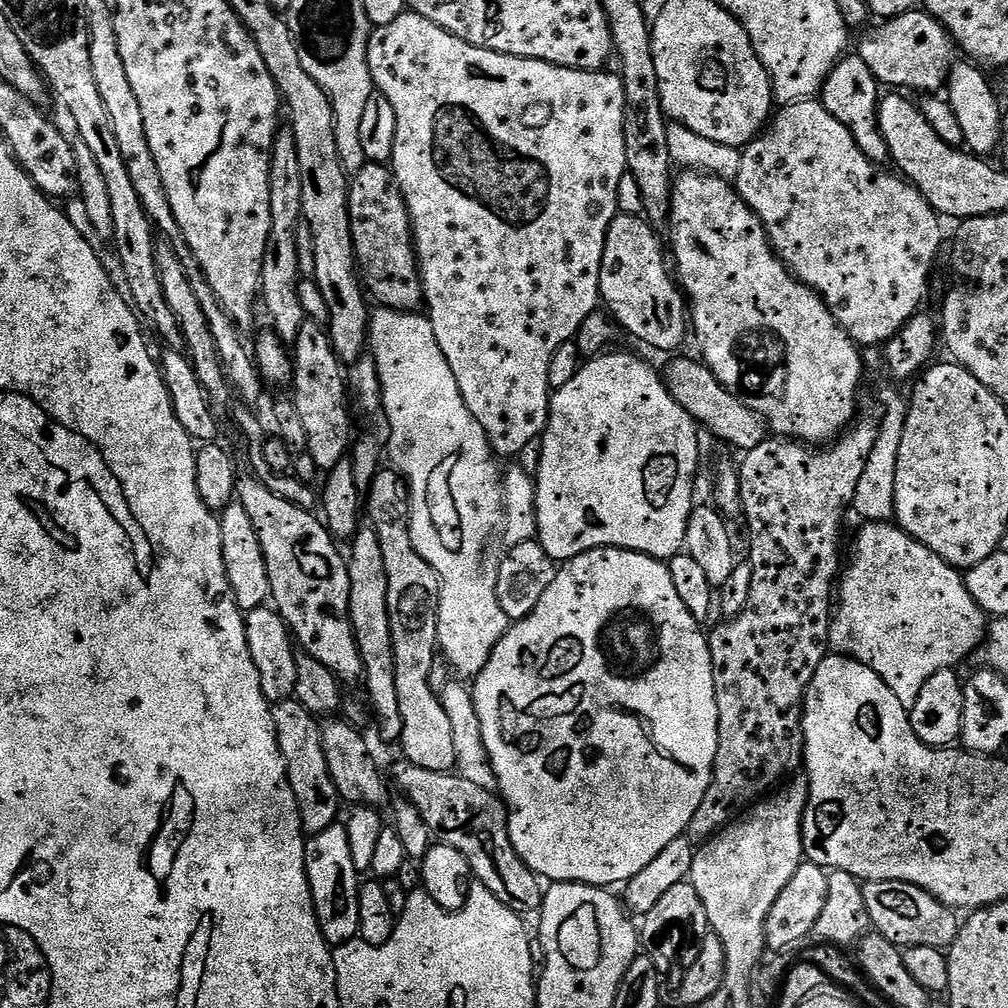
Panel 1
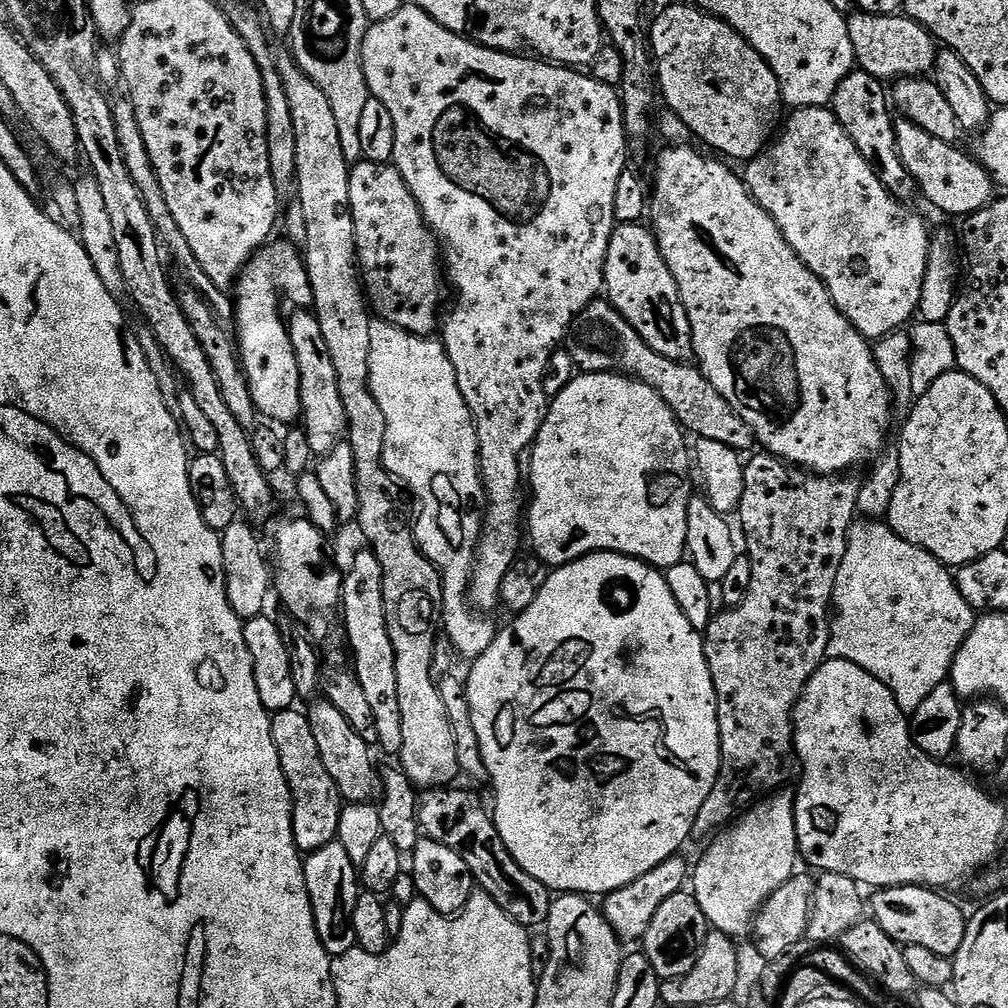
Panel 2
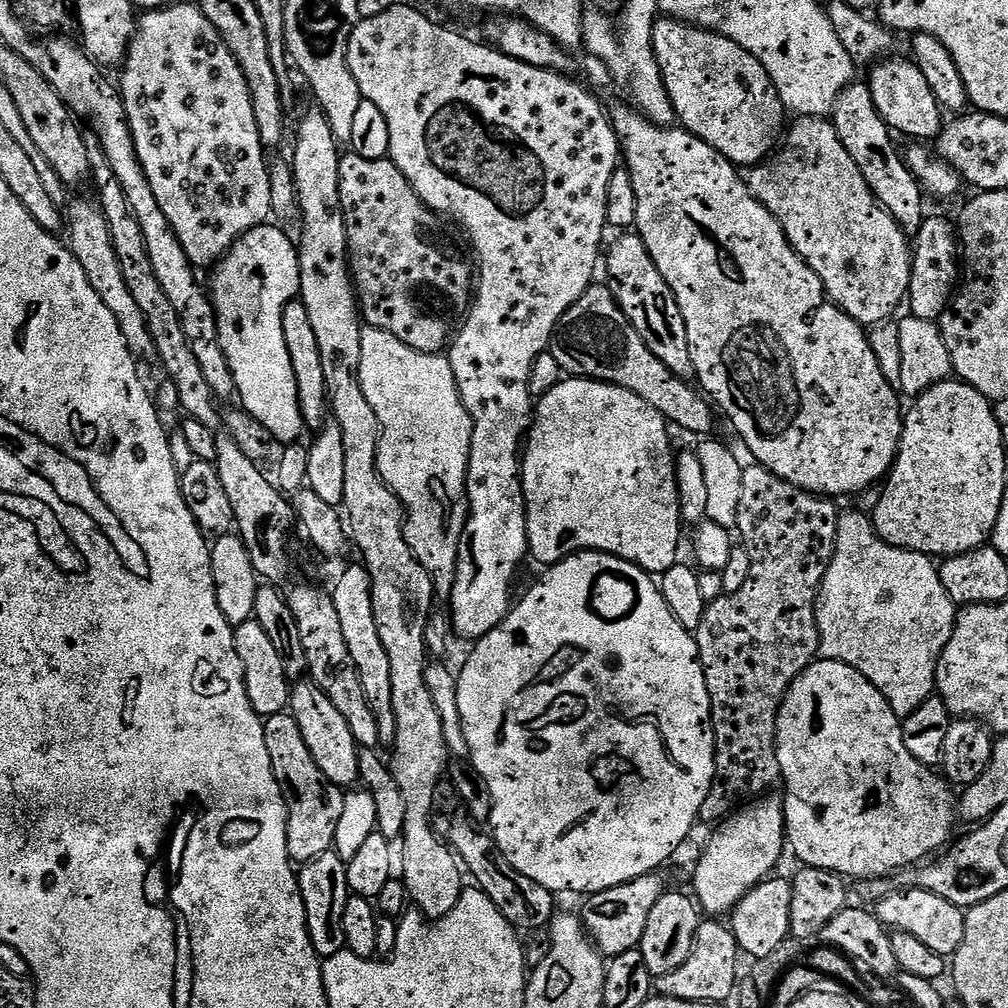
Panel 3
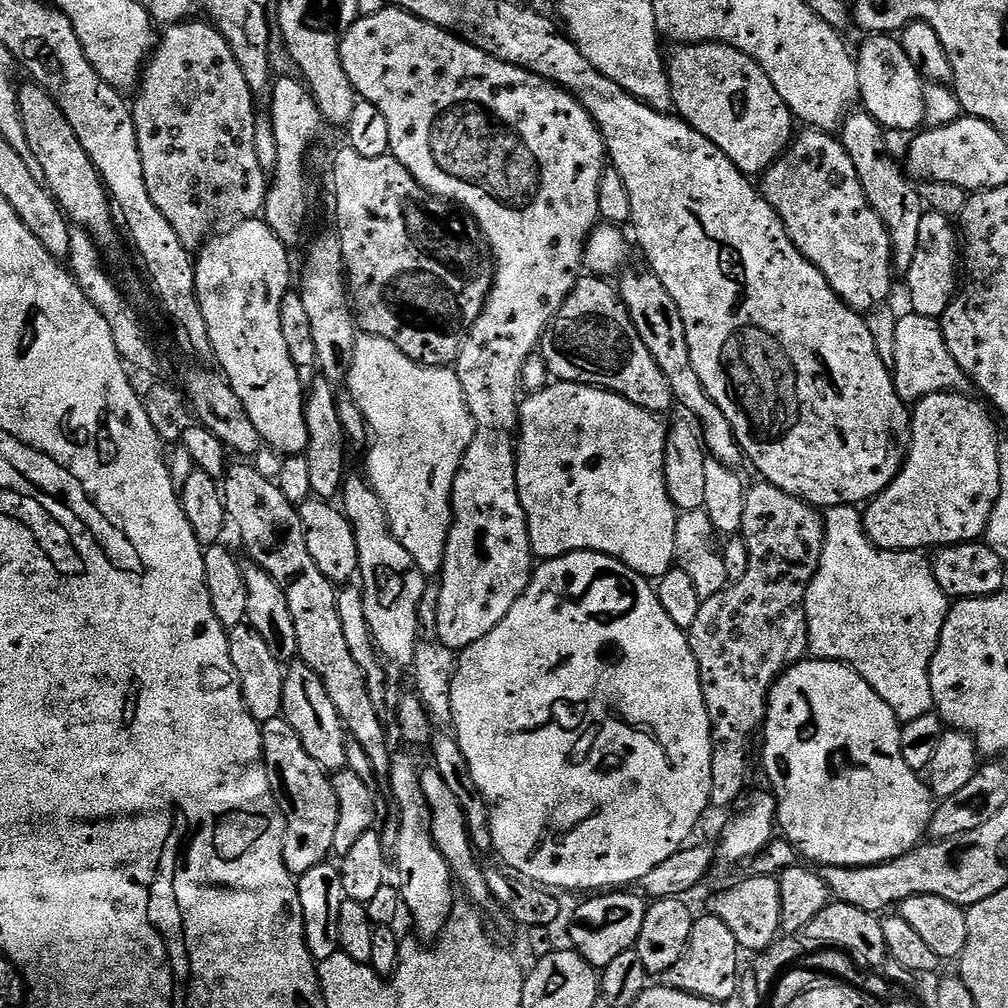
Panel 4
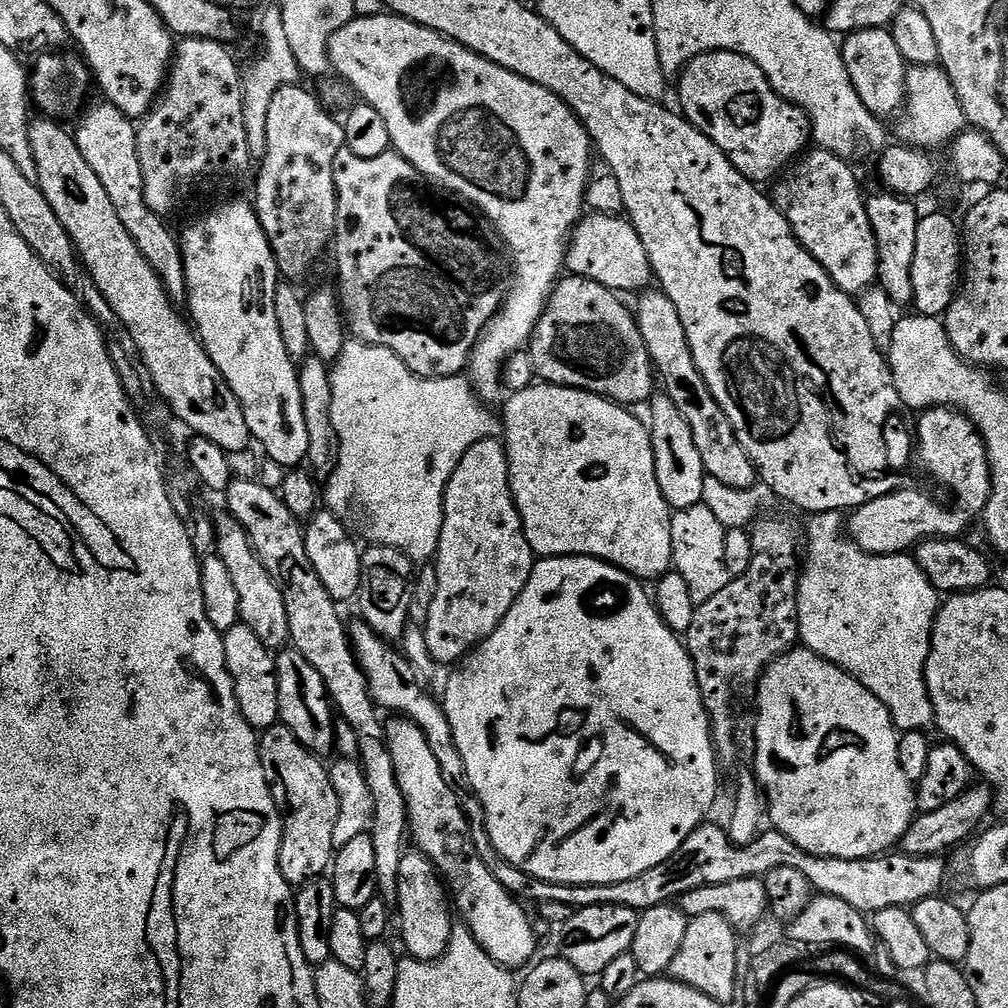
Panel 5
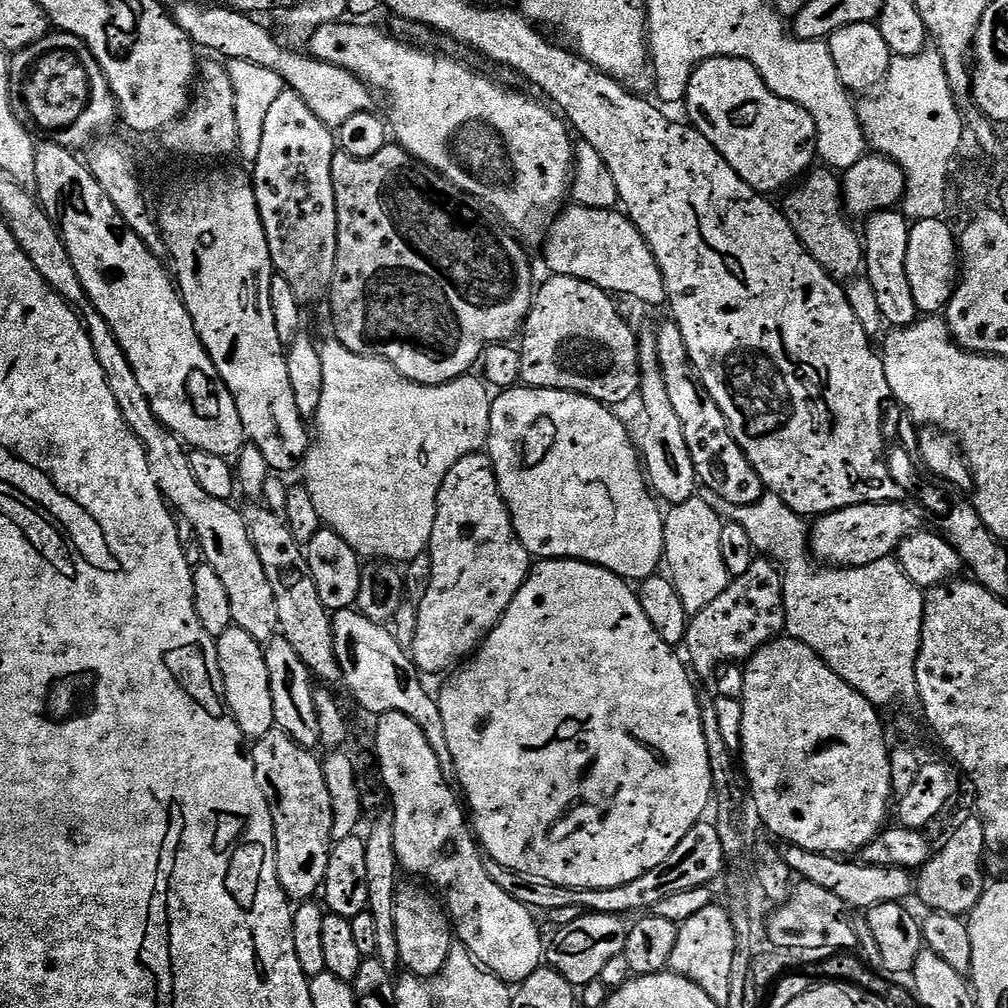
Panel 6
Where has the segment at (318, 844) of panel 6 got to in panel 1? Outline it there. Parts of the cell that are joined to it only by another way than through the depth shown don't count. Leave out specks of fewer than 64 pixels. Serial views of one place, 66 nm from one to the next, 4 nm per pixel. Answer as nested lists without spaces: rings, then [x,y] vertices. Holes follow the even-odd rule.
[[[295,698],[279,701],[272,709],[272,721],[284,761],[288,763],[288,781],[300,807],[300,821],[304,823],[304,831],[315,834],[326,830],[331,824],[337,823],[339,816],[336,815],[342,807],[342,799],[331,778],[326,754],[323,753],[321,721]]]

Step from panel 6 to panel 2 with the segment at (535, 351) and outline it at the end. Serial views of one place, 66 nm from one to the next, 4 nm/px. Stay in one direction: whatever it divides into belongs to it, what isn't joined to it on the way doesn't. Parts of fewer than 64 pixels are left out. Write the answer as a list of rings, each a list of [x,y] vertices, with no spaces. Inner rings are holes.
[[[597,298],[572,319],[568,327],[568,334],[564,337],[562,348],[568,352],[575,367],[581,373],[586,372],[623,372],[626,376],[633,376],[650,386],[670,406],[676,415],[676,422],[685,433],[693,437],[722,442],[722,446],[730,446],[736,452],[747,453],[748,447],[756,444],[756,436],[734,414],[730,402],[710,386],[710,382],[700,372],[699,367],[683,360],[671,360],[654,349],[640,337],[638,330],[626,322],[626,318],[616,307],[608,303],[607,299]]]

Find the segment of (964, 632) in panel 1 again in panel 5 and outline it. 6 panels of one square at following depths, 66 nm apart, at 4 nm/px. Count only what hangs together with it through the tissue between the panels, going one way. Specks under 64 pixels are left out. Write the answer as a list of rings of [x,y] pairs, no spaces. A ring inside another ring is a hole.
[[[829,512],[821,520],[824,521],[812,528],[812,549],[803,557],[800,581],[796,584],[799,643],[862,682],[890,710],[901,733],[927,733],[928,727],[935,725],[936,715],[928,697],[924,667],[932,649],[932,627],[940,611],[941,593],[922,574],[915,555],[875,556],[863,552],[849,537],[840,512]]]

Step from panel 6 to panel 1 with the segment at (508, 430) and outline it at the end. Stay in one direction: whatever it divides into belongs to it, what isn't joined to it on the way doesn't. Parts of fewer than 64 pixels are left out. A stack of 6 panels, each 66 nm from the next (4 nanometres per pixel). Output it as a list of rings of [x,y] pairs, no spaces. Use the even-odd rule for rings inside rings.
[[[609,350],[593,356],[580,366],[566,386],[551,393],[548,402],[548,424],[543,430],[540,444],[540,465],[534,471],[536,486],[536,535],[542,549],[555,562],[573,560],[578,554],[595,548],[625,548],[631,552],[641,552],[655,560],[669,561],[681,555],[686,538],[686,526],[694,507],[692,495],[696,492],[696,471],[700,468],[700,436],[698,425],[690,414],[674,398],[664,382],[663,375],[655,372],[644,360],[631,356],[628,352]]]

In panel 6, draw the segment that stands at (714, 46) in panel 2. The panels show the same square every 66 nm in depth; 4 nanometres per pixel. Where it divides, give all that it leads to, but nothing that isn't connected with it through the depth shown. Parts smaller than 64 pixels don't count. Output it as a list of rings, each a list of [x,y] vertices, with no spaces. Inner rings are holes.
[[[723,56],[699,64],[688,83],[687,104],[687,119],[692,127],[697,128],[715,146],[718,154],[722,154],[722,158],[726,158],[726,162],[730,162],[735,172],[756,192],[783,193],[817,163],[814,118],[810,118],[810,114],[806,114],[806,110],[794,102],[778,98],[778,94],[774,94],[770,86],[762,82],[762,74],[758,74],[750,62]]]

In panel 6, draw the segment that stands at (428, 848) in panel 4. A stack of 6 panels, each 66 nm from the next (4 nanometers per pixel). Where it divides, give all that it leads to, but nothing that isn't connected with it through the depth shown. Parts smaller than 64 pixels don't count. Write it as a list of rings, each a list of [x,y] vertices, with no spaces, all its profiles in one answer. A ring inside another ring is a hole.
[[[416,882],[401,883],[394,902],[394,930],[398,934],[400,964],[408,967],[405,969],[411,975],[437,976],[443,970],[454,947],[454,929],[443,903],[427,887]]]

